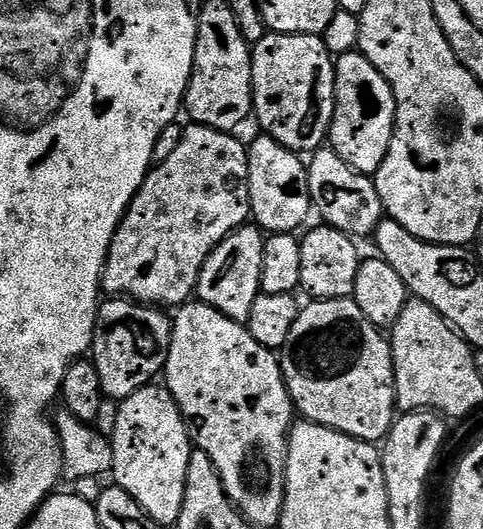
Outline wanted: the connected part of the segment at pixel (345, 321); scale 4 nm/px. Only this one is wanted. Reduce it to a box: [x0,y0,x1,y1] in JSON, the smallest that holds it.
[281,299,397,443]

